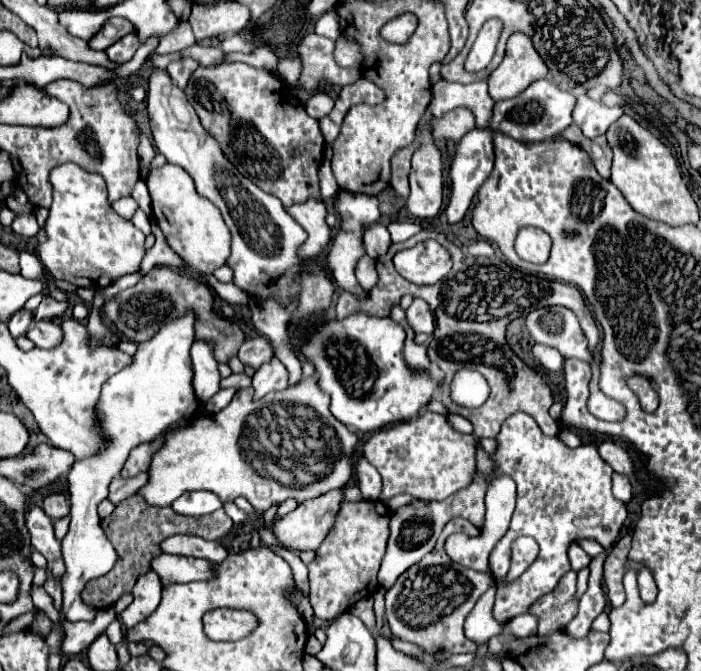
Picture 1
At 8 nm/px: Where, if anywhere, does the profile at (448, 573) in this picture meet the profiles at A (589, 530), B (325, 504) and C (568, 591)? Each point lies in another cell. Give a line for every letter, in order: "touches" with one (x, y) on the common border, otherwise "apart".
A: touches (494, 576)
B: apart
C: apart

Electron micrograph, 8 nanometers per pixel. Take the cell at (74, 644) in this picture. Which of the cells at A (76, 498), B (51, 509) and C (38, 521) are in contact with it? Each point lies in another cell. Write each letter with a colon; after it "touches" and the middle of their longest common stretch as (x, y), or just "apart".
A: touches (81, 620)
B: apart
C: apart

